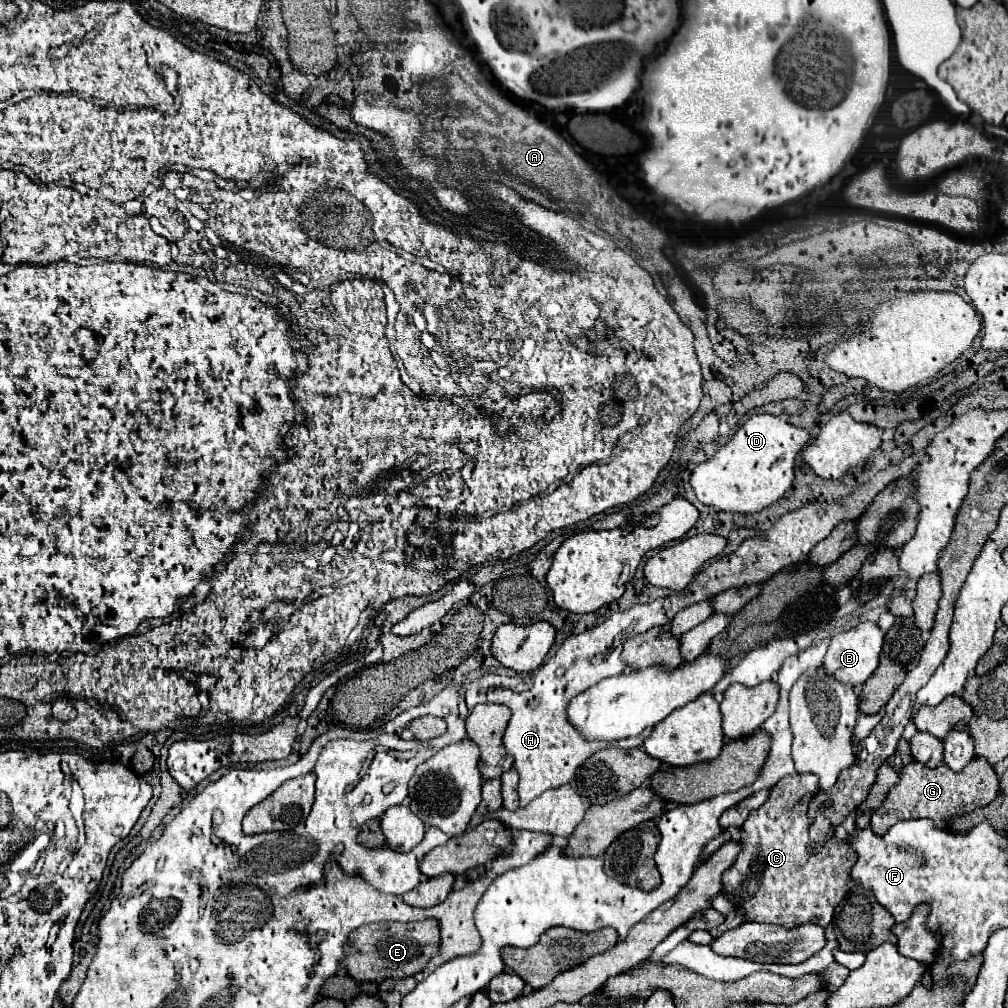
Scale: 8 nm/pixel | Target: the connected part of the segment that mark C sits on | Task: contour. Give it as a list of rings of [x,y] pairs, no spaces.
[[[792,774],[782,778],[772,790],[766,804],[762,804],[758,810],[750,812],[742,826],[742,842],[744,848],[738,854],[734,866],[724,872],[724,894],[728,900],[740,908],[748,920],[766,922],[766,924],[782,924],[788,928],[794,928],[798,924],[804,924],[808,920],[818,920],[822,926],[828,926],[832,920],[832,914],[836,906],[842,902],[848,890],[848,870],[854,866],[854,850],[844,844],[838,838],[832,838],[824,846],[816,846],[814,850],[808,848],[808,802],[818,792],[818,776],[814,774]]]

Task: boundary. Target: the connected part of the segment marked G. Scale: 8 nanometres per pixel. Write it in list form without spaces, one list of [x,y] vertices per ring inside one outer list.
[[[978,756],[962,772],[952,772],[946,764],[940,764],[938,768],[928,768],[920,762],[912,762],[904,766],[898,784],[890,788],[882,806],[872,814],[870,828],[876,834],[886,834],[892,824],[912,818],[930,818],[938,828],[948,828],[956,816],[990,804],[998,792],[996,782],[998,778],[994,768]]]

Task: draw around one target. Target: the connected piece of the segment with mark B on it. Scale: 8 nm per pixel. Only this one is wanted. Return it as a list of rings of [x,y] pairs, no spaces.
[[[862,622],[848,632],[836,634],[830,642],[830,648],[828,648],[826,656],[824,656],[826,674],[830,674],[832,678],[836,678],[842,684],[850,684],[850,686],[864,684],[868,680],[868,676],[878,668],[882,638],[884,638],[884,634],[880,632],[880,628],[874,622]]]

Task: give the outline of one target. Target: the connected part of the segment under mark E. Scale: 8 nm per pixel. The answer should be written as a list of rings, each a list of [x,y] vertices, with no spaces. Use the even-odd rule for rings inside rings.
[[[438,920],[422,922],[376,922],[362,926],[352,934],[352,942],[346,950],[346,960],[342,966],[348,968],[348,974],[356,980],[376,980],[386,978],[406,978],[422,972],[432,956],[440,950],[440,926]]]

